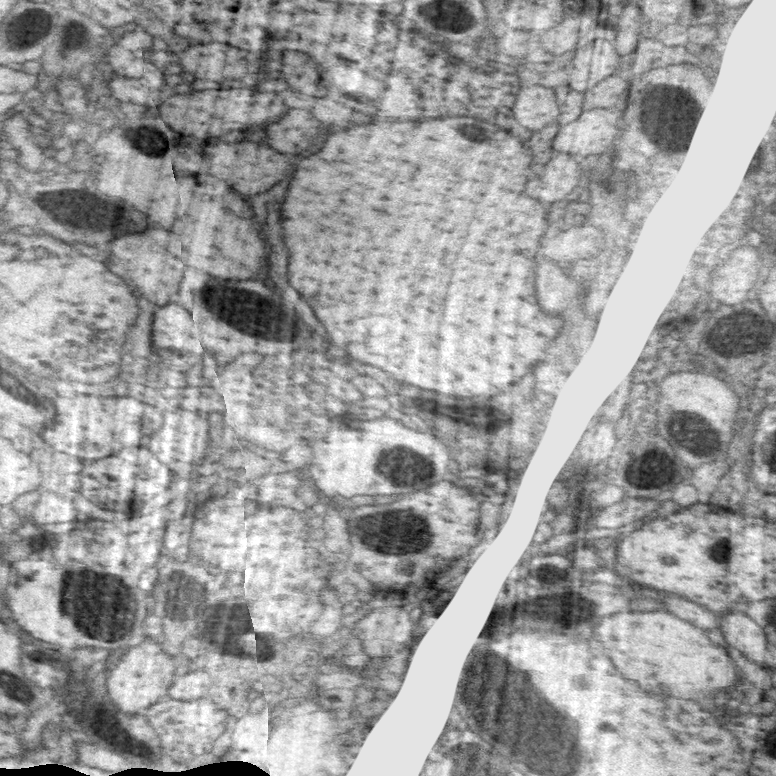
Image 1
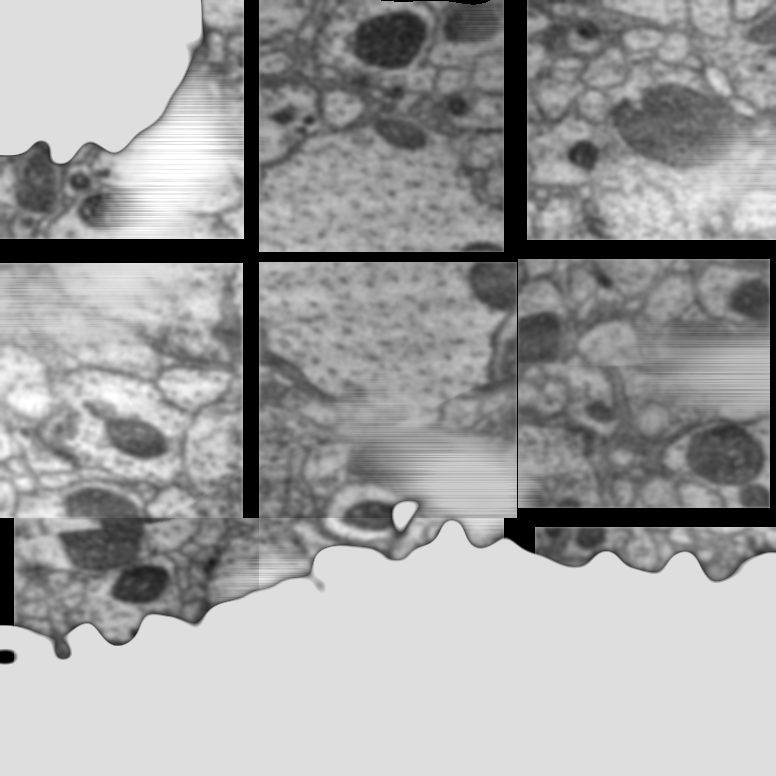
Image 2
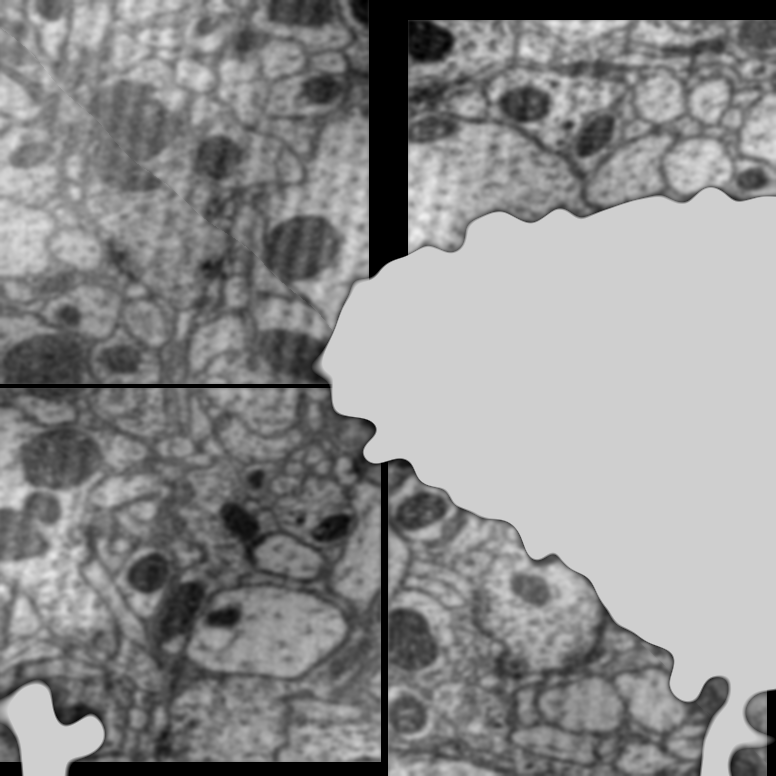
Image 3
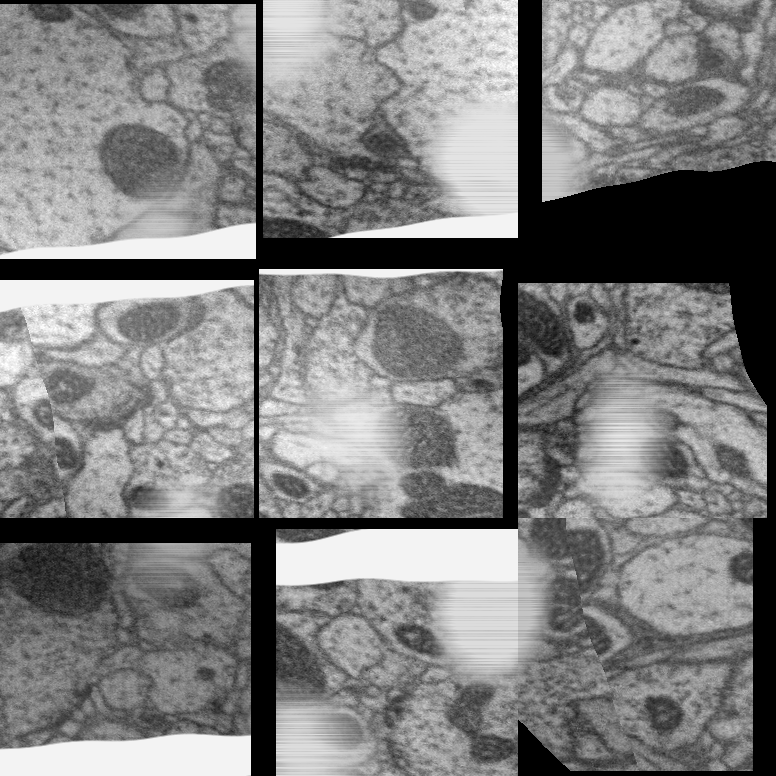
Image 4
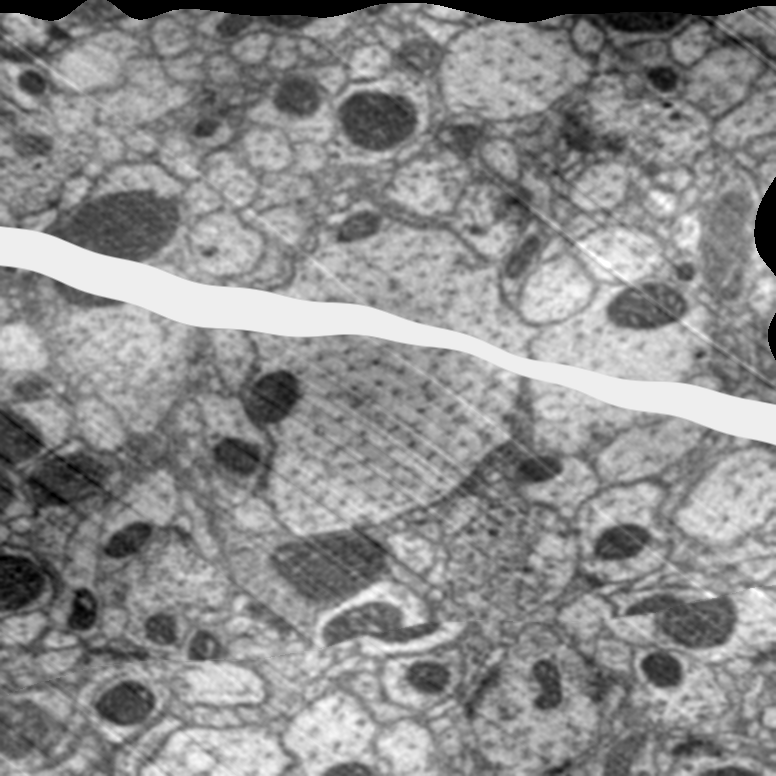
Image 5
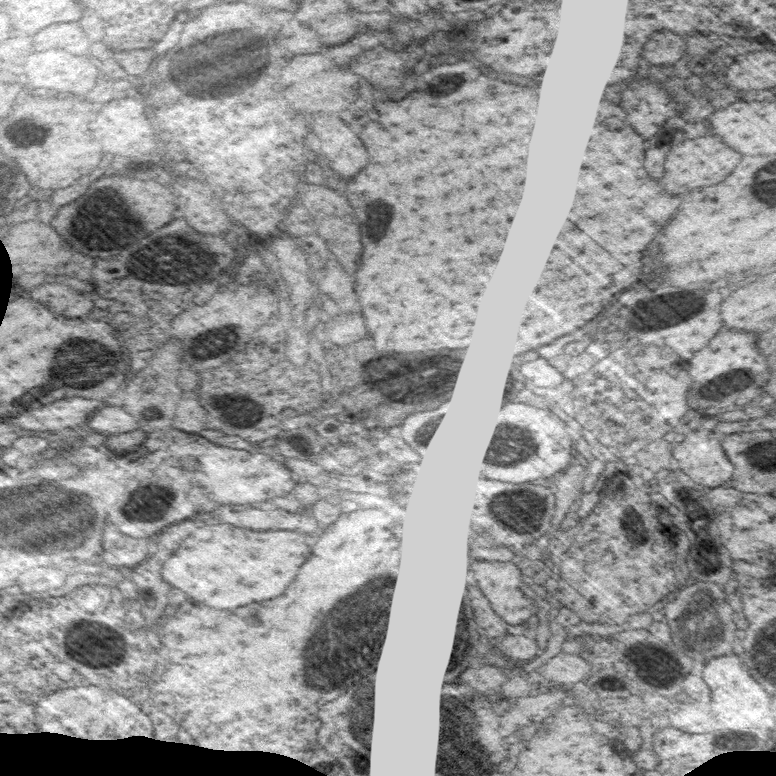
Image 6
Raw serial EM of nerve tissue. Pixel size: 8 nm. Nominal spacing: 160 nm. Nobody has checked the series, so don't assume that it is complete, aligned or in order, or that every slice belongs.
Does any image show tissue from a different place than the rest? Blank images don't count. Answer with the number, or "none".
none

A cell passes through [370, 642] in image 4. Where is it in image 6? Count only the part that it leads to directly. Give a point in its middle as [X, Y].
[701, 455]

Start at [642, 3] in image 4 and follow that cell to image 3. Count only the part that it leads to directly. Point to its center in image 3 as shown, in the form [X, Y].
[652, 698]

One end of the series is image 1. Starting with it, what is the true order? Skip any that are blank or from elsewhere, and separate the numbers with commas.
1, 6, 5, 2, 3, 4

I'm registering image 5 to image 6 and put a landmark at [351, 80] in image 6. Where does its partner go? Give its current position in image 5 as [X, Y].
[255, 236]

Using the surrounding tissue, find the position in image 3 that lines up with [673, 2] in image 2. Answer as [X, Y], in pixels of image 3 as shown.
[123, 5]

